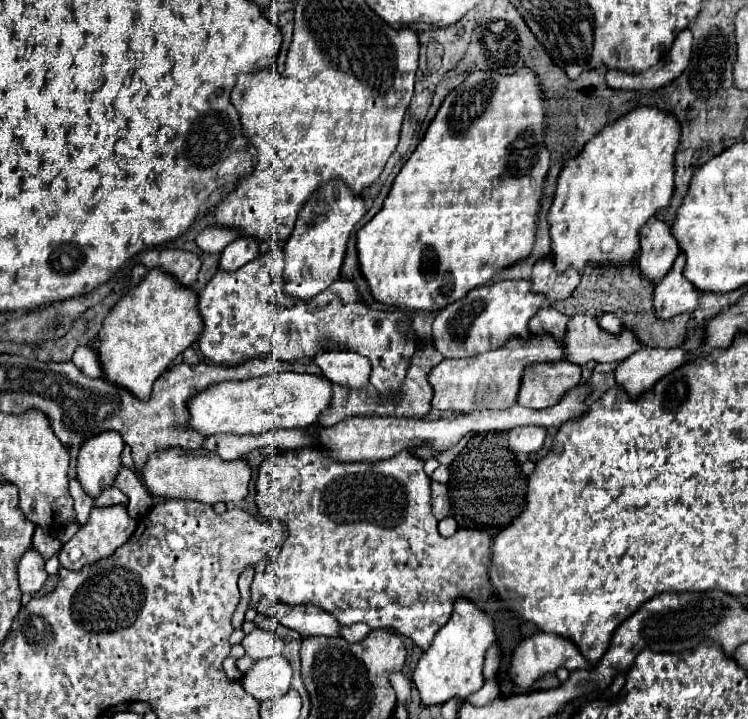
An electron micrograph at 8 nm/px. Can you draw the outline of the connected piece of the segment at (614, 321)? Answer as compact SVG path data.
M600 315L598 317L598 325L610 333L618 333L622 329L622 321L614 315Z

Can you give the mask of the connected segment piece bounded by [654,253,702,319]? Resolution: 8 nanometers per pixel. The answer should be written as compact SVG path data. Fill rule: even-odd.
M680 253L666 277L656 283L654 309L660 319L670 319L680 313L692 313L698 307L698 299L702 293L692 283L688 283L688 279L684 279L684 263L686 257Z

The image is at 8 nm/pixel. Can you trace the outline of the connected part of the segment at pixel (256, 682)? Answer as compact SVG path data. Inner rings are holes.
M276 655L256 661L252 669L242 677L242 685L246 693L250 693L256 701L262 703L276 697L277 693L284 695L290 689L290 679L290 663L282 655Z

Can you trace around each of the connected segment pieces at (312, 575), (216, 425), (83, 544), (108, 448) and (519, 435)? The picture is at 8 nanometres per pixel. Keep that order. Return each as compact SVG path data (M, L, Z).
M316 445L284 451L282 455L270 455L262 461L262 465L258 469L254 501L256 501L256 507L262 517L276 521L276 523L280 521L286 531L286 541L282 543L280 553L274 559L269 561L264 559L255 566L256 572L265 570L263 575L268 583L268 589L270 589L268 591L270 597L274 597L282 603L288 603L288 605L320 607L320 609L332 613L342 627L348 627L354 623L366 623L370 629L394 629L396 633L410 637L420 649L428 649L434 633L448 621L448 617L452 613L452 603L458 595L466 595L474 603L484 607L486 599L492 593L492 583L488 581L488 575L484 575L484 573L488 573L488 563L490 563L490 537L478 529L460 529L448 539L438 535L438 529L436 529L438 523L430 511L430 477L424 473L424 461L420 457L416 457L412 451L400 451L398 455L390 457L390 459L370 461L370 463L366 463L366 461L354 461L354 463L334 461L324 449L320 449Z
M274 373L246 381L224 381L208 387L190 401L190 427L204 433L260 435L272 429L306 429L318 423L332 401L332 383L324 375Z
M114 505L114 507L94 507L88 523L84 527L80 527L80 531L60 549L60 565L66 569L82 569L88 563L94 563L98 559L104 559L108 555L112 555L120 545L124 545L130 535L136 529L136 521L128 515L126 505Z
M102 431L86 443L82 443L80 453L78 453L78 463L76 463L76 473L82 489L98 497L102 489L110 487L122 461L120 453L124 449L122 437L118 437L116 431Z
M526 425L526 427L514 427L510 431L508 443L514 453L534 453L544 445L546 429L540 425Z

